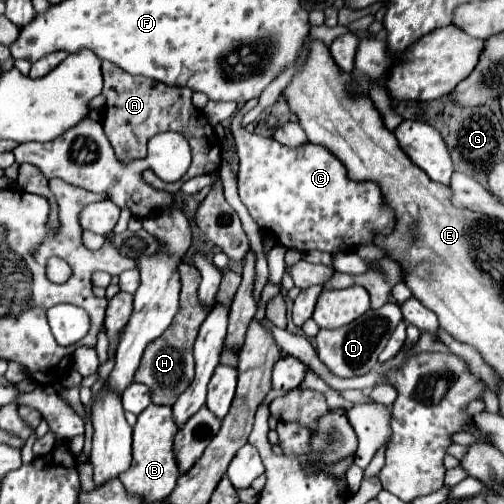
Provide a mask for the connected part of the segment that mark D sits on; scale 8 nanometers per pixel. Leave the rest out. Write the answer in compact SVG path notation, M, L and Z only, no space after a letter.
M387 303L379 309L369 309L363 313L357 321L339 327L339 329L321 329L319 335L315 337L317 341L317 353L319 359L339 377L357 377L369 373L377 365L377 355L385 349L391 333L395 327L403 321L401 309L397 303Z

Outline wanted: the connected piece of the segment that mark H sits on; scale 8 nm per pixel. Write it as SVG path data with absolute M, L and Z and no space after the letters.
M179 265L179 273L181 273L181 307L171 323L171 327L167 329L167 333L163 333L159 339L155 339L153 343L147 345L141 365L135 373L135 381L137 383L145 383L151 389L151 401L155 405L173 405L177 401L177 393L181 395L193 381L195 377L195 361L193 361L193 343L197 339L199 327L205 321L207 313L197 297L197 289L201 283L201 275L197 273L197 269L193 265Z

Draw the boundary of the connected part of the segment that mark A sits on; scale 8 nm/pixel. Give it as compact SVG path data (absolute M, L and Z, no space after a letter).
M103 61L103 81L105 81L105 85L103 85L101 93L105 95L105 107L101 109L103 111L101 125L103 125L105 135L107 135L119 161L129 163L133 159L143 159L147 155L147 139L161 131L177 131L189 141L191 155L193 155L189 171L177 183L165 183L153 171L143 171L141 177L147 185L151 185L153 189L167 191L167 193L177 193L181 189L181 185L185 181L189 181L191 177L219 169L221 141L215 135L209 121L205 119L203 111L193 107L193 103L191 103L193 91L191 89L167 87L167 85L161 85L159 81L149 81L147 77L129 75L121 67L117 67L109 61Z

